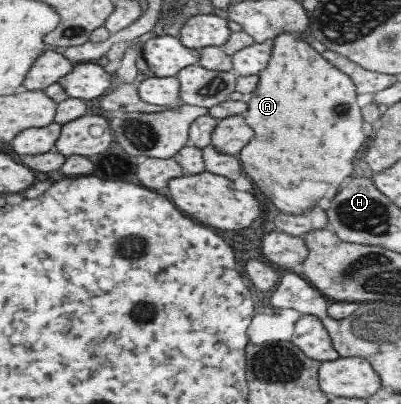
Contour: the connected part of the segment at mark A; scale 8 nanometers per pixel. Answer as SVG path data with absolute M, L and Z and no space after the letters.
M287 31L273 38L269 61L256 75L258 81L245 97L247 110L243 114L255 134L239 151L239 162L277 210L299 215L317 200L337 194L351 174L349 160L366 138L361 134L352 80Z

